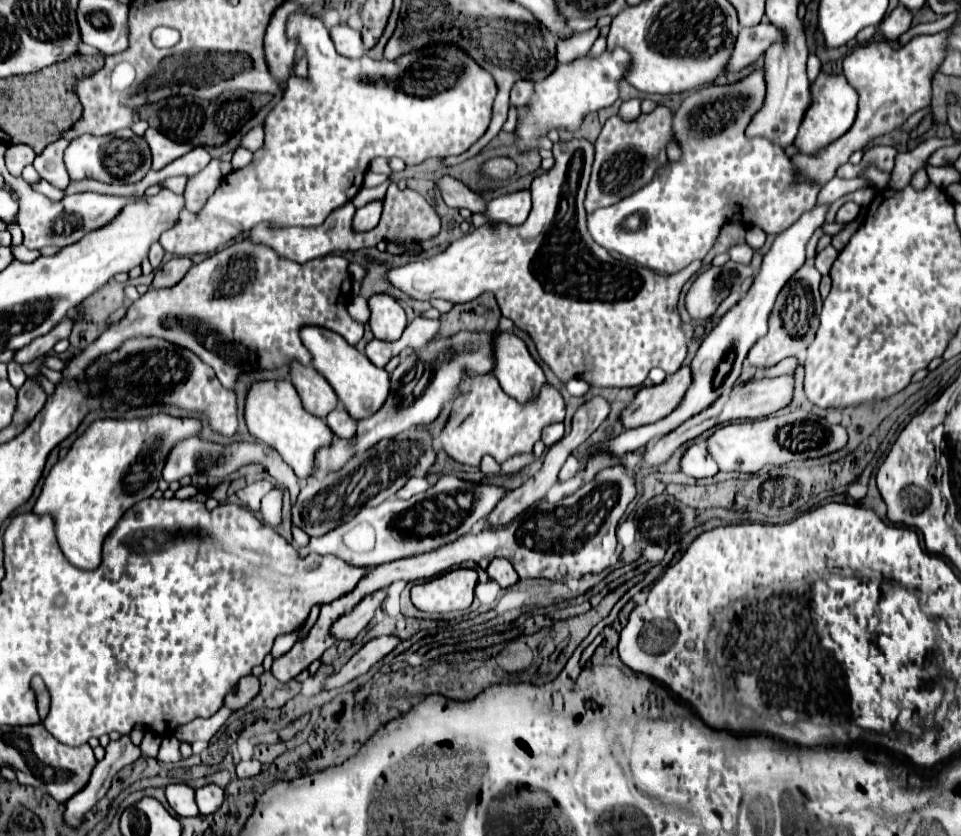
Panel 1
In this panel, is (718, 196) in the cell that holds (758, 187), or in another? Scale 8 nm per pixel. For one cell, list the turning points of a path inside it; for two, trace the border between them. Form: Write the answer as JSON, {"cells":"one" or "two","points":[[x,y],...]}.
{"cells":"one","points":[[755,187]]}

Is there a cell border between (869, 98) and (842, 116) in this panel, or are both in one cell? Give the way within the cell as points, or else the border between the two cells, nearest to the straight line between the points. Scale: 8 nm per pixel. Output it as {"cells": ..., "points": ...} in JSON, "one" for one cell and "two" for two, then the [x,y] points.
{"cells":"two","points":[[799,153],[817,154],[822,148],[843,136],[853,126],[858,111],[859,94],[843,73]]}

